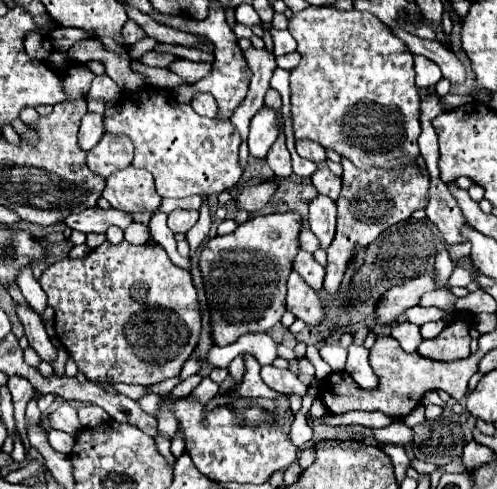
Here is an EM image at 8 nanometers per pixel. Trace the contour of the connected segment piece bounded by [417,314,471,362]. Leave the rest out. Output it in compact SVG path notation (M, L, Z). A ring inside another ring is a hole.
M459 314L449 326L445 326L445 330L433 338L433 340L423 340L417 346L417 352L425 358L431 360L441 360L441 362L449 362L449 360L459 360L469 356L469 328L471 328L471 320L465 314Z

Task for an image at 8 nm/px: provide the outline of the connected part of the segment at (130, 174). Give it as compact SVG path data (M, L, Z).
M123 168L107 178L103 198L123 212L155 212L161 206L161 198L155 192L151 172L141 168Z

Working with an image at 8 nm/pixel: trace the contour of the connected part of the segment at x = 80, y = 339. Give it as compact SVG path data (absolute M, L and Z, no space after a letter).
M103 242L85 258L63 258L51 264L43 272L39 284L49 298L49 306L55 310L55 332L59 342L91 382L153 386L179 376L183 362L197 346L201 332L201 308L191 274L177 268L159 244L133 246L129 242L121 242L113 246L111 242Z

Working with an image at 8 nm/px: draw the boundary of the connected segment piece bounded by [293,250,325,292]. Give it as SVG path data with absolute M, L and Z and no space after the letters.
M299 250L299 254L295 256L293 260L293 270L299 272L305 282L315 288L317 292L323 288L323 278L325 278L325 268L313 258L313 254L305 252L305 250Z

